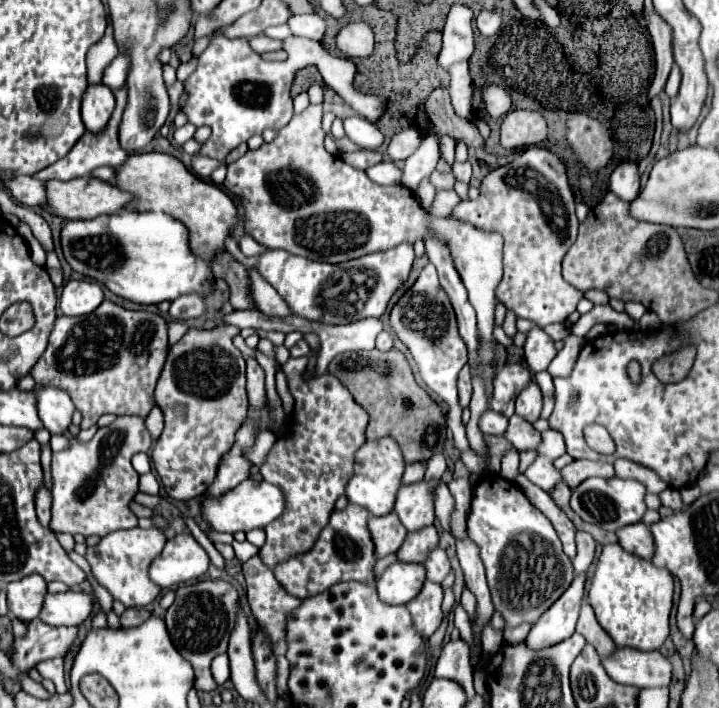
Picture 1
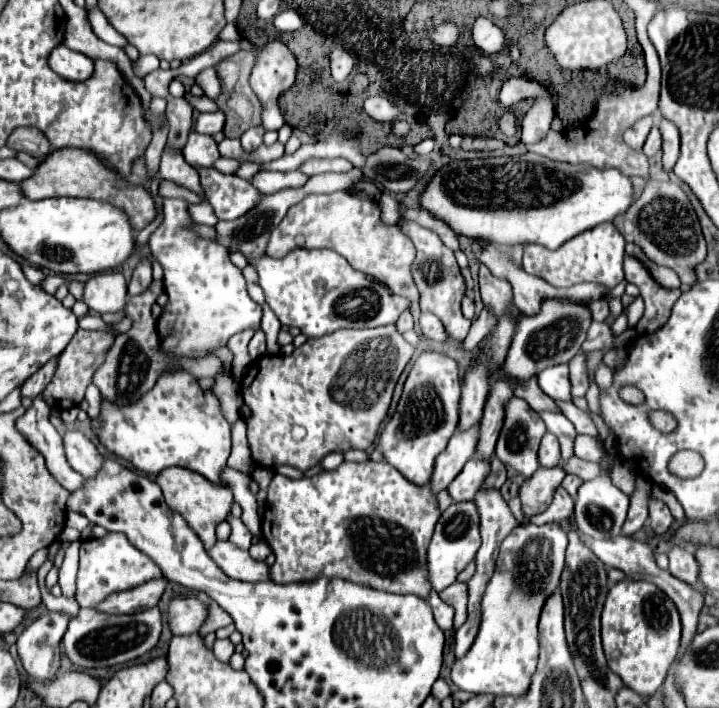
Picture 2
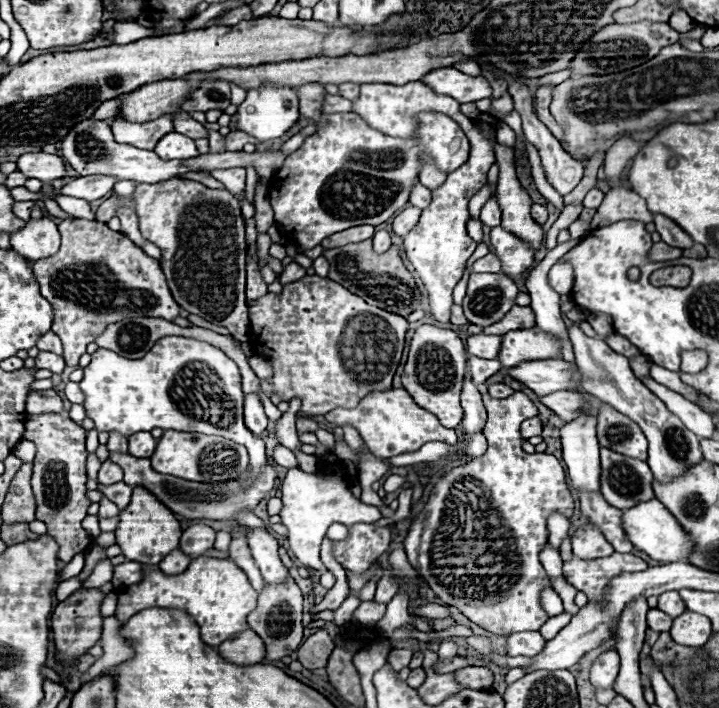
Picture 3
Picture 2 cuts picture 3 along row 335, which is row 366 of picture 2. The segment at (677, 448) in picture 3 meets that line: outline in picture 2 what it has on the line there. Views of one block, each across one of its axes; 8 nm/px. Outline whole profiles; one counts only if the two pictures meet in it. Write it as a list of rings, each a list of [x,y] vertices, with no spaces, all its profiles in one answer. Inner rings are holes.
[[[584,352],[576,354],[570,360],[570,384],[572,384],[572,398],[584,396],[588,390],[588,374],[584,366]]]

